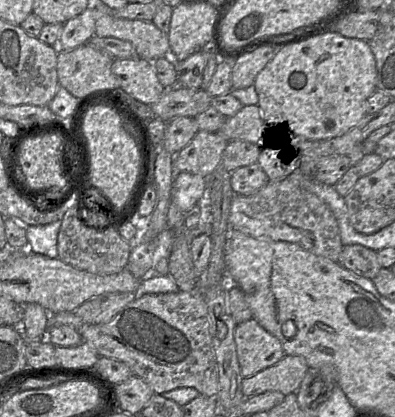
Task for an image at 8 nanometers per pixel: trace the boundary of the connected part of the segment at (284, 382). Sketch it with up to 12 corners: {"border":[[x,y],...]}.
{"border":[[303,356],[243,378],[243,396],[295,393],[309,366]]}

